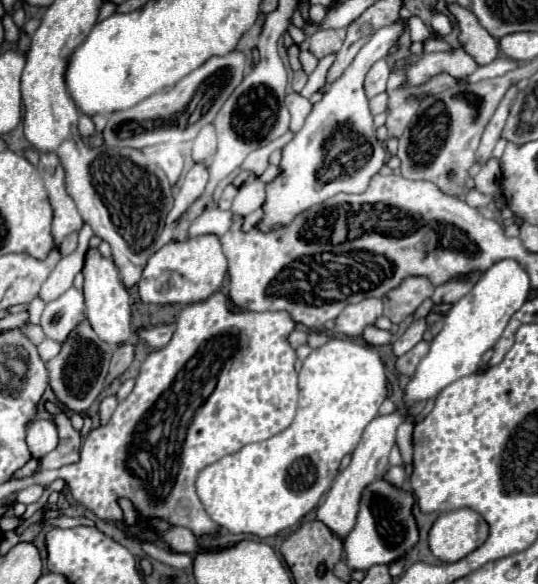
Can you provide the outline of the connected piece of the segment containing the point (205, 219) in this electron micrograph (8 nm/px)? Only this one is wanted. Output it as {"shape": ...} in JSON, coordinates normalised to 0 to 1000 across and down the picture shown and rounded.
{"shape":[[[403,354],[385,358],[370,375],[359,378],[359,389],[351,392],[351,399],[359,406],[366,402],[403,402],[411,406],[414,399],[422,399],[429,382],[429,361],[411,361]]]}

